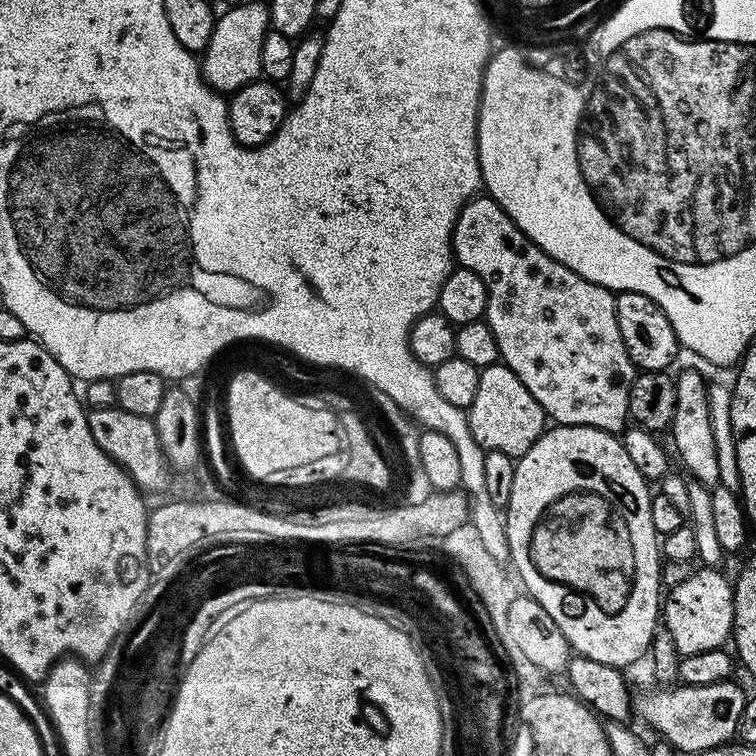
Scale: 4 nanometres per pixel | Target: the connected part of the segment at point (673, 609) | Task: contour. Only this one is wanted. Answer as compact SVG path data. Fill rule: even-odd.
M700 566L686 582L667 589L662 600L662 627L674 638L681 657L724 648L729 643L734 622L733 581L712 566Z

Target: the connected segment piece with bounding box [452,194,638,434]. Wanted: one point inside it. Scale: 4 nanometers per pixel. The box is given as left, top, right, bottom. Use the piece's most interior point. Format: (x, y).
(557, 332)

